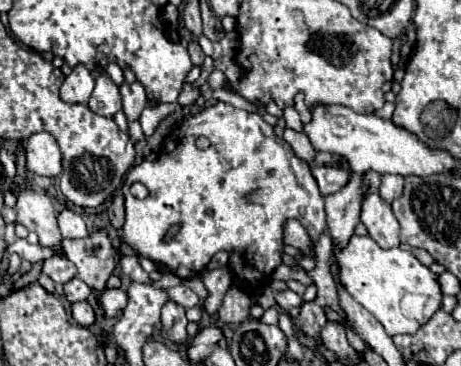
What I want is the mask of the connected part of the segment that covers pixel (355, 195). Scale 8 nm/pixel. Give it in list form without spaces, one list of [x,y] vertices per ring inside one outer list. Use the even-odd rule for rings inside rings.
[[[353,174],[349,184],[339,192],[325,196],[325,212],[327,212],[327,228],[333,238],[335,248],[347,246],[353,236],[355,226],[359,224],[363,200],[363,182],[361,176]]]

